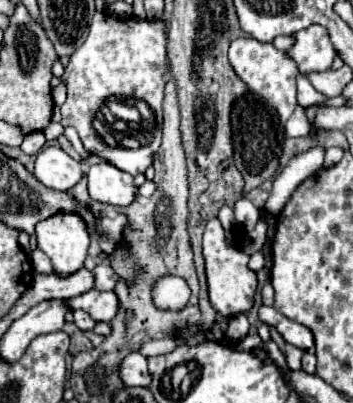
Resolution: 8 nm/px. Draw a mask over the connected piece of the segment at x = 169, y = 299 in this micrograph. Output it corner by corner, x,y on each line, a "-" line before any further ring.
164,275
152,285
154,305
162,311
182,311
190,299
190,287
182,277

